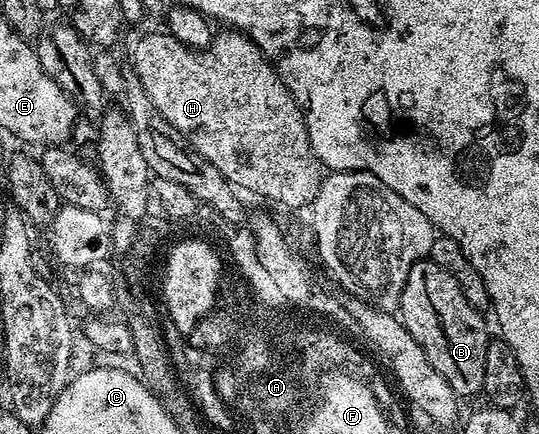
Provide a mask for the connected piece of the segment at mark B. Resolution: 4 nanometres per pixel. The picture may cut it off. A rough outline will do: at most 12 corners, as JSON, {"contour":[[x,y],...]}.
{"contour":[[424,259],[409,271],[397,310],[423,339],[423,281],[439,281],[437,371],[458,398],[482,394],[488,318],[457,279]]}

